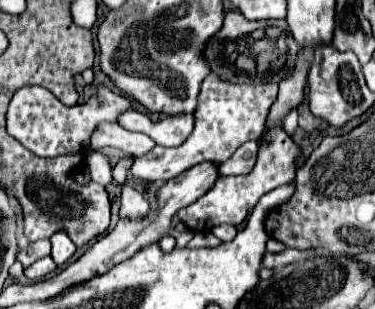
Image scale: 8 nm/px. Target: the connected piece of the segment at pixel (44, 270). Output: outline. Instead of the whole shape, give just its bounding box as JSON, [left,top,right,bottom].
[24,256,56,280]

